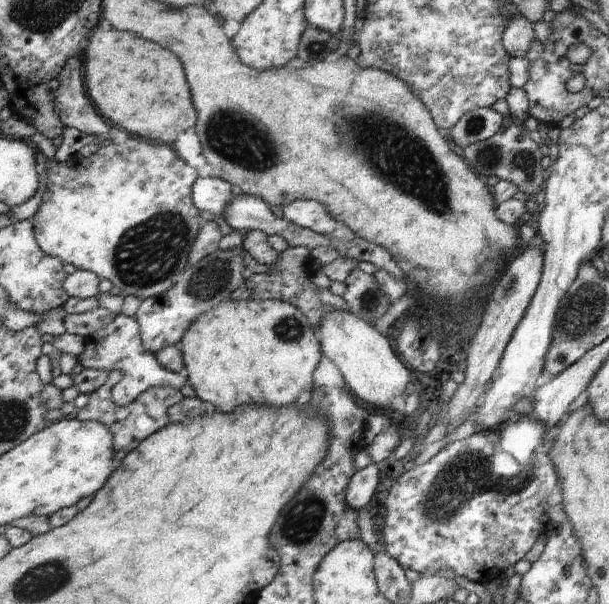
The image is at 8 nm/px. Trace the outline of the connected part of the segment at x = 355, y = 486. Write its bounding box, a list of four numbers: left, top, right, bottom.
[348,463,381,510]

